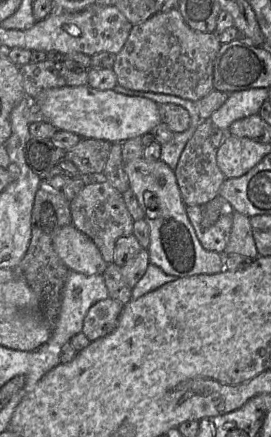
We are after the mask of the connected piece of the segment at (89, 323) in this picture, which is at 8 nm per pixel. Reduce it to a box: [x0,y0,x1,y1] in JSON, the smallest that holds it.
[82,297,124,342]

